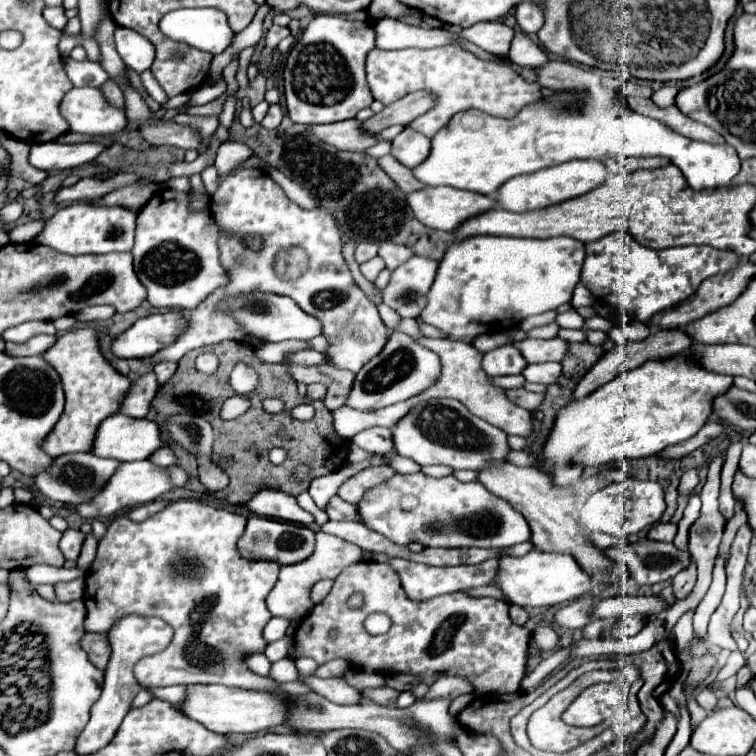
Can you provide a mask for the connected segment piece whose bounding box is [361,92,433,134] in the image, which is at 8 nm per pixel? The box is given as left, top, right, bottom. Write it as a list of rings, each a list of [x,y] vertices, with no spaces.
[[[413,92],[401,100],[385,106],[379,114],[373,114],[361,126],[369,134],[379,134],[383,128],[393,126],[393,124],[407,126],[413,118],[417,118],[425,110],[429,110],[429,106],[433,106],[433,96],[429,96],[425,92]]]

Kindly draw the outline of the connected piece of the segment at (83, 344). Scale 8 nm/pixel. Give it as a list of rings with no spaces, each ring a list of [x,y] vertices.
[[[91,328],[69,330],[57,338],[57,342],[43,352],[43,360],[49,362],[61,376],[65,390],[65,410],[47,438],[41,442],[43,452],[51,458],[71,452],[89,452],[99,422],[119,410],[121,398],[129,390],[131,382],[117,374],[97,348],[97,334]]]

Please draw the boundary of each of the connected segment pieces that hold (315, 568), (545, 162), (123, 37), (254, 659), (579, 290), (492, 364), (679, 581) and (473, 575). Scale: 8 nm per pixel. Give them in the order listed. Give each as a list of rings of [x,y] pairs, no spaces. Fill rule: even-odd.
[[[317,532],[315,538],[315,550],[309,558],[305,558],[303,562],[297,564],[287,564],[279,568],[279,578],[275,588],[269,592],[267,596],[267,608],[273,616],[279,618],[287,618],[287,620],[303,620],[311,610],[313,610],[313,602],[311,602],[311,588],[317,580],[323,578],[337,578],[347,566],[357,564],[363,560],[363,550],[355,544],[349,544],[337,536],[331,534],[323,534]]]
[[[555,92],[553,96],[543,98],[541,102],[527,106],[517,114],[517,118],[503,120],[493,118],[489,114],[481,114],[479,110],[469,110],[455,114],[445,128],[441,128],[433,140],[431,140],[431,152],[429,156],[413,168],[413,176],[421,180],[427,186],[451,186],[459,190],[469,190],[485,196],[493,196],[503,182],[507,182],[513,176],[519,174],[531,174],[555,164],[563,164],[577,158],[615,158],[615,156],[665,156],[675,166],[681,168],[685,174],[689,186],[693,190],[705,190],[705,188],[721,188],[727,186],[741,170],[741,160],[733,146],[729,144],[707,144],[707,142],[695,142],[681,134],[671,132],[661,122],[641,116],[637,112],[627,110],[625,104],[617,102],[617,92],[611,100],[611,104],[603,106],[603,110],[591,110],[589,108],[589,96],[587,94],[573,94],[573,92]]]
[[[117,26],[115,46],[117,46],[117,52],[127,68],[131,68],[139,74],[151,68],[153,58],[155,58],[155,50],[153,50],[153,44],[145,36],[137,34],[135,30]]]
[[[247,654],[245,664],[247,664],[249,670],[253,670],[259,676],[267,676],[269,668],[271,668],[271,662],[267,660],[265,654]]]
[[[579,282],[579,284],[575,286],[571,306],[573,306],[573,308],[579,308],[579,306],[591,306],[593,302],[595,302],[593,292],[591,292],[587,286],[583,286],[583,282]]]
[[[505,344],[501,348],[495,348],[483,356],[481,368],[487,376],[509,376],[509,374],[521,374],[521,370],[527,366],[525,358],[517,348],[511,344]]]
[[[691,562],[687,568],[683,568],[675,578],[673,578],[673,588],[675,588],[675,598],[681,600],[687,594],[691,594],[693,586],[697,580],[697,566],[695,562]]]
[[[393,558],[387,564],[393,570],[397,570],[403,590],[413,600],[427,600],[427,598],[433,598],[433,596],[465,590],[465,588],[471,588],[471,586],[485,586],[485,584],[491,584],[493,574],[497,572],[497,560],[495,558],[485,560],[481,564],[475,564],[475,566],[447,566],[447,568],[425,566],[425,564],[417,564],[417,562],[409,562],[409,560],[401,560],[401,558]]]

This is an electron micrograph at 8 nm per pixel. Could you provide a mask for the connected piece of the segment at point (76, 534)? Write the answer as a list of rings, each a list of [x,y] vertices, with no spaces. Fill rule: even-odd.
[[[67,528],[67,530],[63,532],[61,542],[59,542],[59,548],[61,548],[63,556],[65,556],[67,560],[73,560],[73,562],[75,562],[75,560],[79,558],[79,552],[81,552],[81,544],[83,544],[83,540],[85,540],[85,534],[83,534],[81,530]]]

